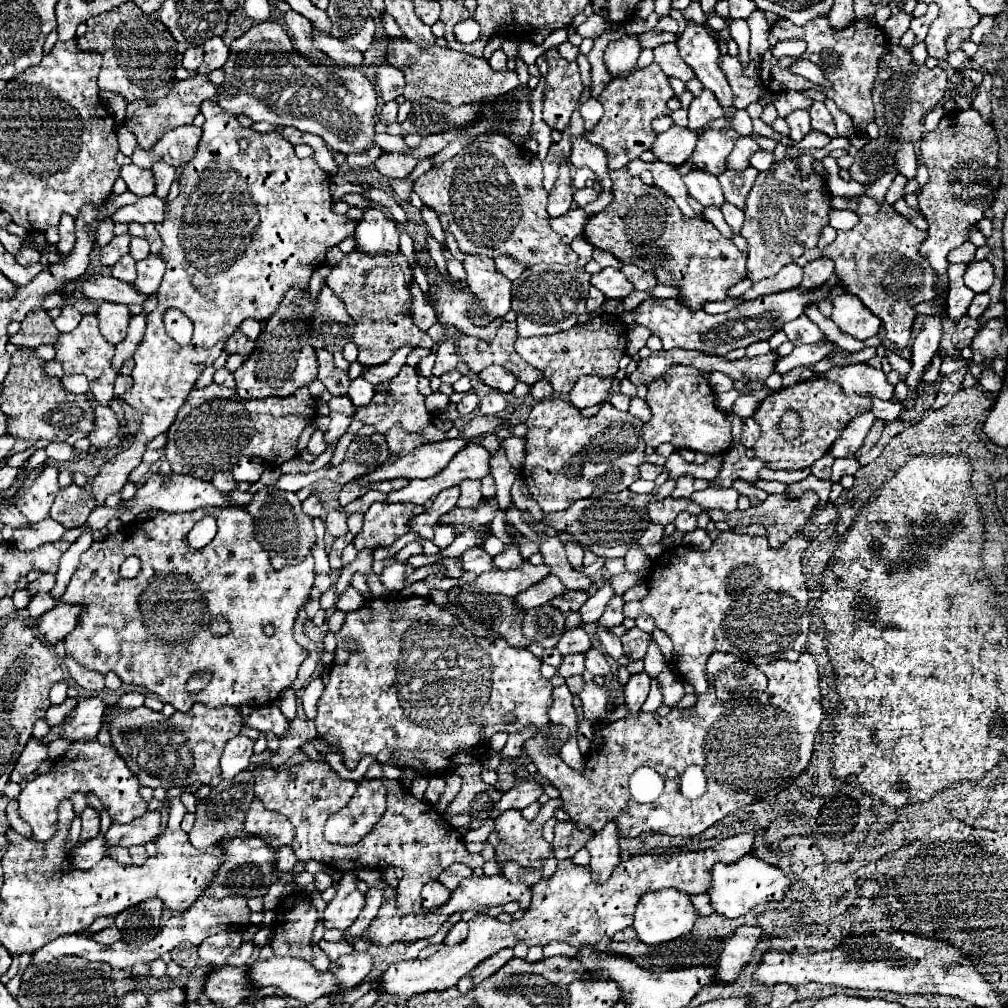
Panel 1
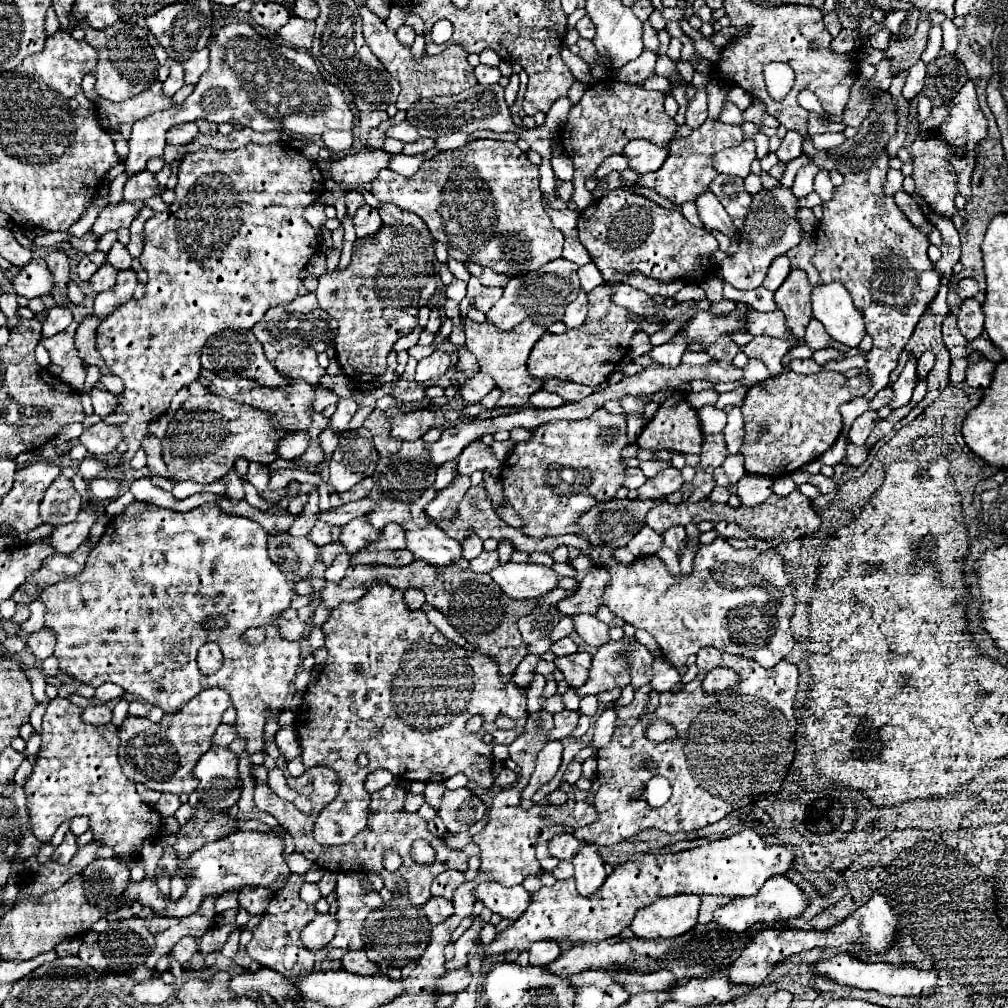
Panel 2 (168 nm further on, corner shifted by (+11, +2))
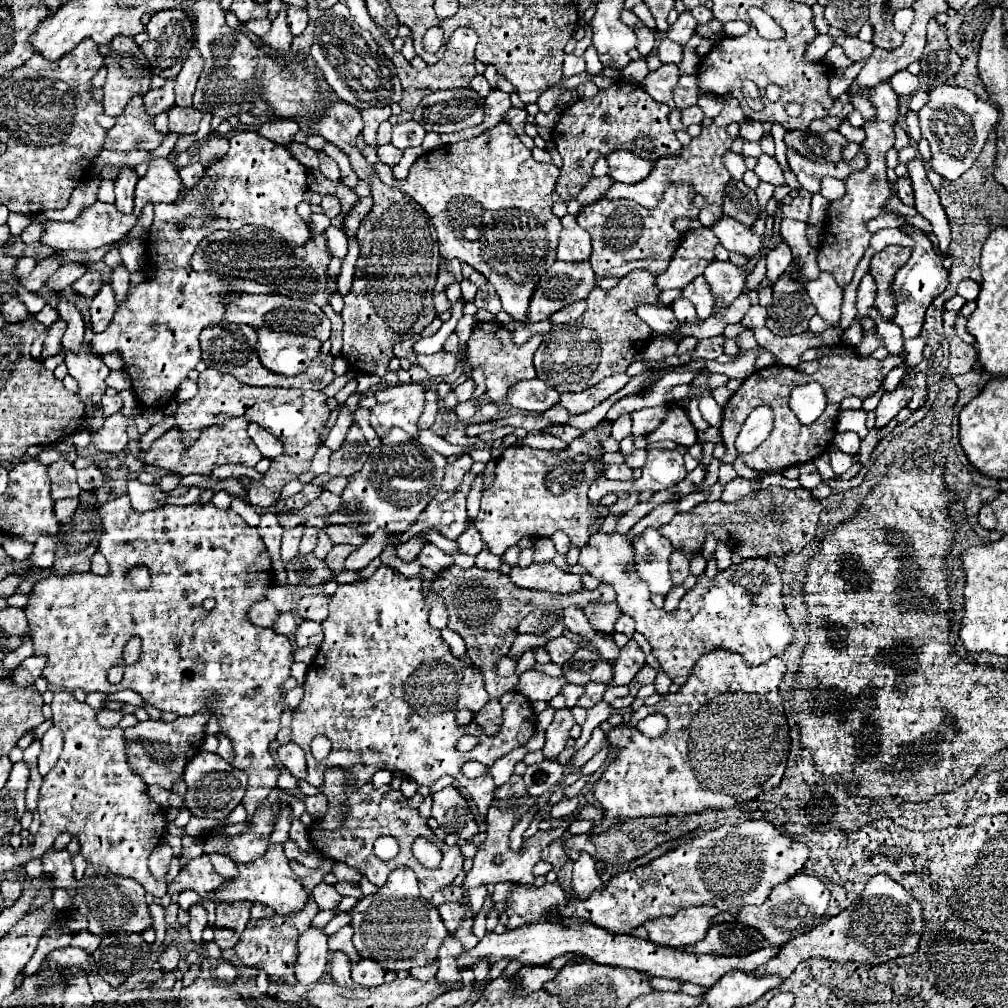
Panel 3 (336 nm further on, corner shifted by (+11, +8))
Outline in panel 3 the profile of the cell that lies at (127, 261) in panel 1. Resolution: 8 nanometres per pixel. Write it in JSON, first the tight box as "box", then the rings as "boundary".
{"box":[72,270,102,298],"boundary":[[[90,270],[88,274],[84,274],[82,278],[78,278],[72,284],[74,292],[78,292],[82,296],[90,296],[90,298],[98,294],[100,286],[102,286],[102,272],[98,272],[98,270]]]}

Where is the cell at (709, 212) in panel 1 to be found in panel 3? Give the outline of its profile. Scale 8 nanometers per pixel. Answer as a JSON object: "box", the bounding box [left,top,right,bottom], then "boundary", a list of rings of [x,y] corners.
{"box":[656,228,718,288],"boundary":[[[710,228],[690,230],[684,242],[678,246],[668,270],[656,276],[656,288],[684,288],[714,260],[716,244],[718,238],[712,234]]]}

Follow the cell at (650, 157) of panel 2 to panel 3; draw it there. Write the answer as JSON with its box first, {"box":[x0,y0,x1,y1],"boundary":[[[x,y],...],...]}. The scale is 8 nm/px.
{"box":[606,150,654,184],"boundary":[[[616,150],[616,152],[608,154],[606,158],[608,158],[608,164],[610,164],[610,172],[608,174],[616,182],[626,182],[626,184],[640,182],[654,168],[652,160],[640,158],[634,152],[630,152],[630,150]]]}

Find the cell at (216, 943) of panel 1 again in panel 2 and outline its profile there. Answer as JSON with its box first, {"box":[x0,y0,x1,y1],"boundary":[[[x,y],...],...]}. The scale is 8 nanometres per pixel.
{"box":[172,938,198,964],"boundary":[[[182,938],[174,948],[172,948],[172,956],[176,962],[180,964],[186,964],[194,954],[198,952],[198,946],[196,946],[196,940],[194,938]]]}

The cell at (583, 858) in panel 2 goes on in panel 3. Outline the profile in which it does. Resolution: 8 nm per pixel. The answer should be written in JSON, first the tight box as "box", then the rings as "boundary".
{"box":[572,852,604,898],"boundary":[[[580,852],[578,860],[574,862],[574,872],[572,872],[572,886],[578,898],[588,898],[592,890],[604,886],[600,880],[600,874],[596,872],[596,862],[590,854]]]}

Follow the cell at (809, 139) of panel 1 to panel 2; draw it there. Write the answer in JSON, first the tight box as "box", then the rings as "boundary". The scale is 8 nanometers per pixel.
{"box":[812,132,844,150],"boundary":[[[836,132],[836,134],[820,134],[820,136],[812,136],[812,142],[816,148],[820,150],[828,150],[828,148],[834,148],[834,146],[840,146],[844,142],[844,134],[842,132]]]}

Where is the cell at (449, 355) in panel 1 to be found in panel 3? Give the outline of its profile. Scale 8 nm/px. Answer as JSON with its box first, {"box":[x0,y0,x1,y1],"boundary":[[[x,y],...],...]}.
{"box":[418,352,458,378],"boundary":[[[436,352],[436,354],[418,354],[418,364],[432,376],[432,378],[436,378],[436,376],[448,376],[448,374],[452,374],[454,370],[456,370],[456,364],[458,364],[458,360],[456,360],[456,356],[454,354],[450,354],[450,352]]]}

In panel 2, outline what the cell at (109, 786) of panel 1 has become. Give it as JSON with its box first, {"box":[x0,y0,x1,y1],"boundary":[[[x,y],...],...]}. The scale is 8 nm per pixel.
{"box":[26,698,162,862],"boundary":[[[54,698],[48,704],[48,710],[44,714],[42,722],[42,748],[38,752],[38,762],[34,764],[34,772],[30,780],[26,782],[26,798],[28,798],[28,812],[32,820],[32,834],[42,840],[50,842],[58,826],[66,820],[72,820],[74,816],[86,816],[90,820],[90,830],[94,834],[94,840],[100,840],[100,844],[110,846],[114,850],[114,858],[128,862],[140,856],[142,844],[146,840],[154,840],[162,830],[162,816],[144,804],[136,792],[136,782],[128,780],[122,774],[116,748],[118,748],[118,728],[114,724],[108,726],[92,726],[82,720],[84,708],[74,706],[66,698]]]}

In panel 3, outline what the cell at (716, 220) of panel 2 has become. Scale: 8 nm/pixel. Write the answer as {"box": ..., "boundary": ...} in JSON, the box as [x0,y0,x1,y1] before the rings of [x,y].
{"box":[710,214,762,256],"boundary":[[[720,214],[720,218],[716,220],[716,224],[710,230],[718,236],[720,244],[730,252],[754,256],[758,252],[758,248],[762,246],[762,240],[758,236],[754,236],[748,226],[736,222],[728,214]]]}

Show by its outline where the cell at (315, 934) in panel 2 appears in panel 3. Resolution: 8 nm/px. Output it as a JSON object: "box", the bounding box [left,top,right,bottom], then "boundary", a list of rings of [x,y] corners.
{"box":[296,926,328,984],"boundary":[[[310,926],[298,938],[298,960],[296,960],[296,978],[302,984],[312,984],[320,980],[328,964],[328,936],[322,928]]]}

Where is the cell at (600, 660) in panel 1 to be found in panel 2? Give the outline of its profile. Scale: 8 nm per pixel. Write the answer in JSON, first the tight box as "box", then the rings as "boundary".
{"box":[576,640,630,698],"boundary":[[[610,640],[608,644],[600,646],[598,652],[594,654],[592,668],[590,668],[590,678],[588,682],[576,690],[578,698],[590,696],[590,694],[600,694],[612,688],[626,688],[630,684],[628,676],[628,644],[614,642]]]}

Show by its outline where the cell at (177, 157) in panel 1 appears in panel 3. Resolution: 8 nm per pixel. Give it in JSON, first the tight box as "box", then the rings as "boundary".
{"box":[168,106,202,134],"boundary":[[[174,106],[168,112],[168,130],[176,134],[196,134],[200,118],[202,118],[202,112],[198,110]]]}

